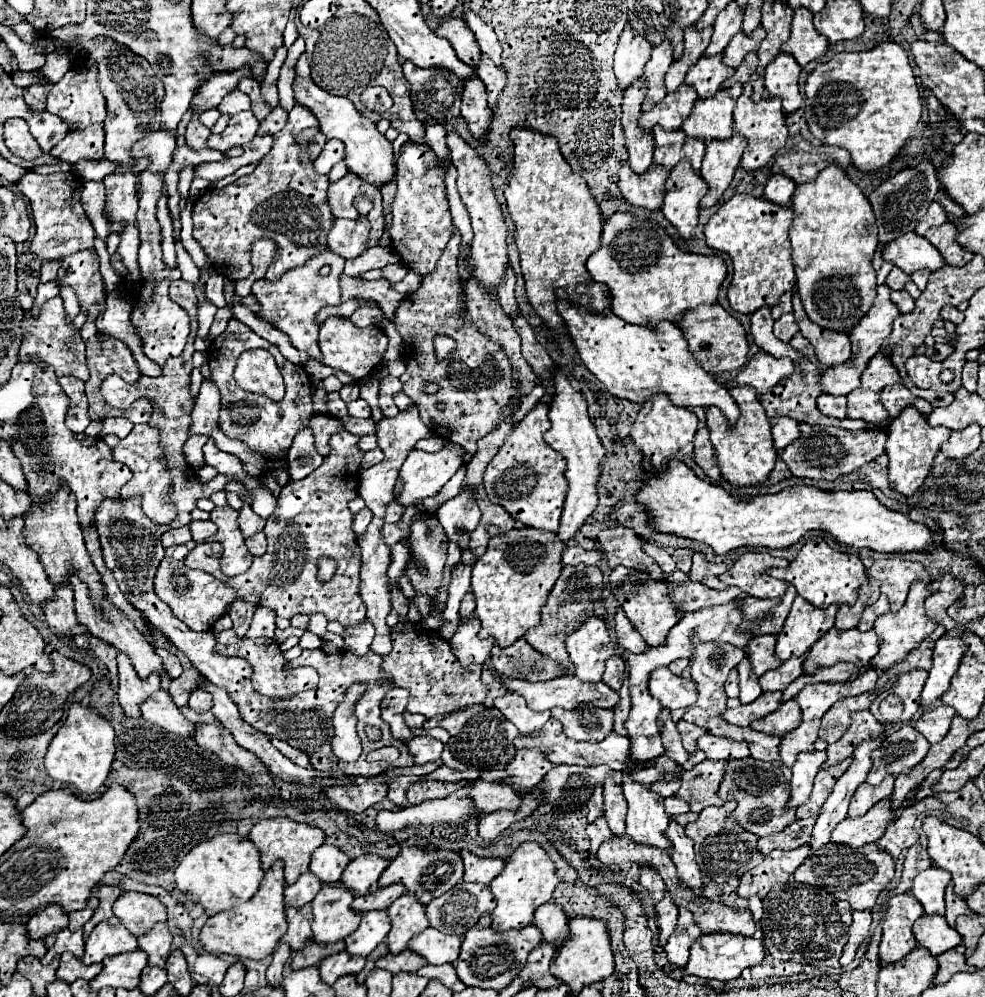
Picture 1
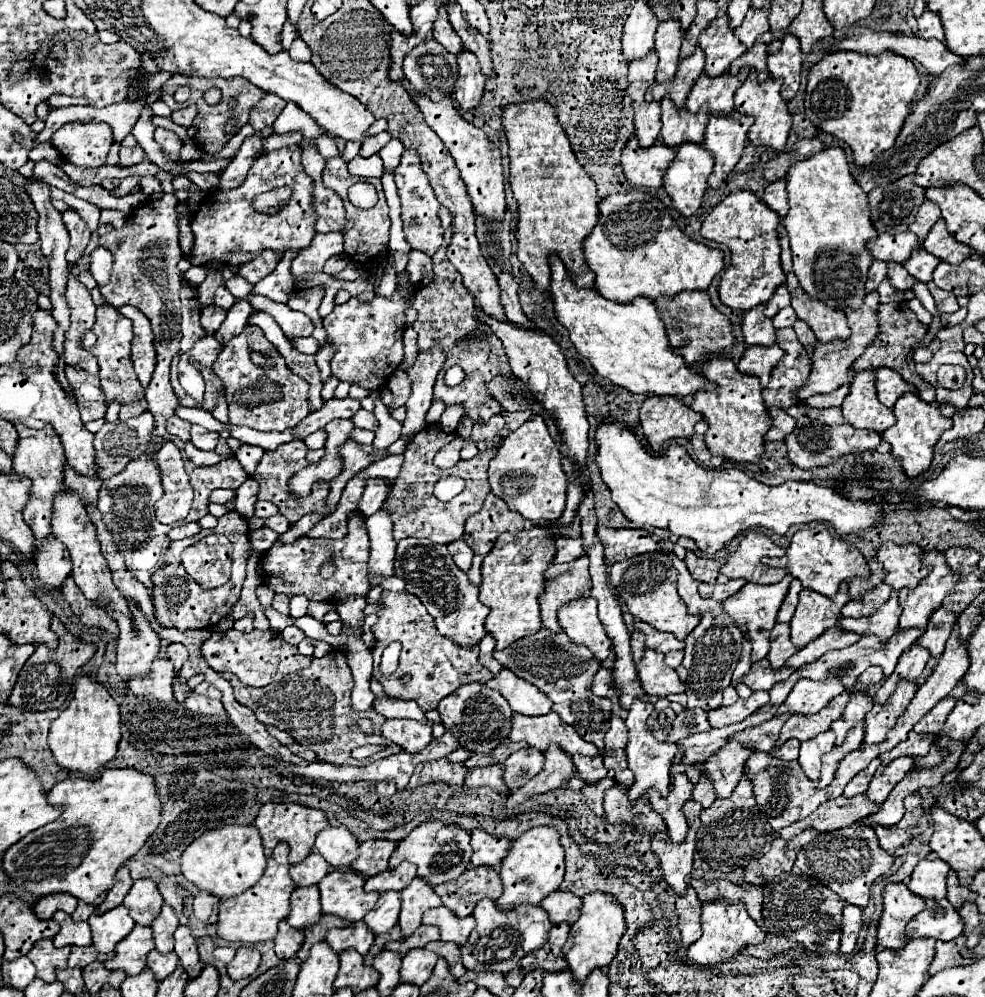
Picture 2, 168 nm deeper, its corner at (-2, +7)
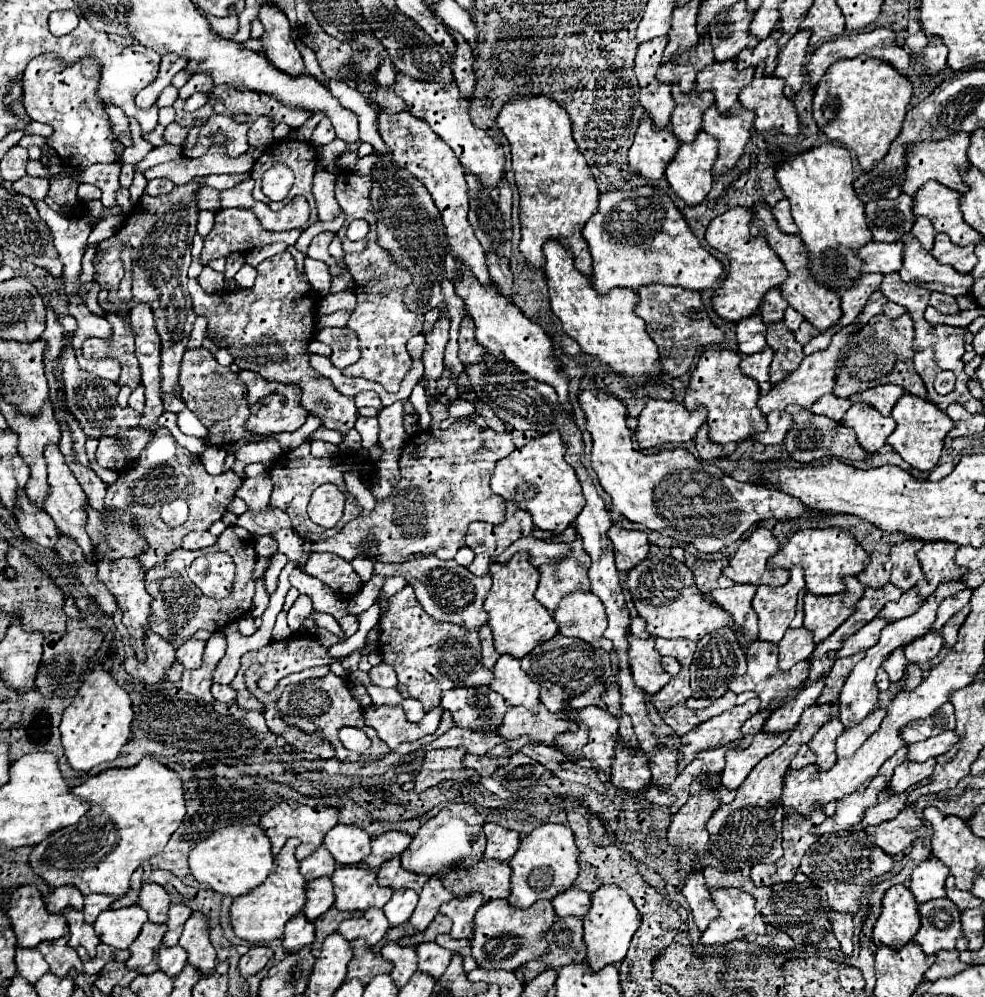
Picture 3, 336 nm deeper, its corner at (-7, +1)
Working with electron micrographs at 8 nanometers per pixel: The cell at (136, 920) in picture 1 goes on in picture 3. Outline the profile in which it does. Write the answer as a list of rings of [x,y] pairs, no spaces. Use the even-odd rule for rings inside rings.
[[[144,883],[140,891],[140,907],[148,913],[148,919],[152,923],[166,923],[168,917],[168,907],[170,907],[170,897],[168,893],[156,885],[156,883]]]

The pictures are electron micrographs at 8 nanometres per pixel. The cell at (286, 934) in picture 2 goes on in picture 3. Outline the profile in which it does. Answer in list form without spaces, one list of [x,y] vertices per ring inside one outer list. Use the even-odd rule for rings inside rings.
[[[298,913],[296,917],[292,917],[292,921],[288,921],[282,943],[288,953],[300,951],[302,947],[312,945],[314,943],[314,923],[308,921],[304,913]]]

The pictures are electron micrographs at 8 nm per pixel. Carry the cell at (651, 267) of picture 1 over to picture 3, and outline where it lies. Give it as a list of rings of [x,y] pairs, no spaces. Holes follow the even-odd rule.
[[[654,185],[602,193],[600,207],[584,225],[582,235],[594,261],[590,281],[598,293],[608,293],[614,287],[636,291],[648,283],[702,291],[712,287],[722,273],[722,263],[698,243],[672,199]]]

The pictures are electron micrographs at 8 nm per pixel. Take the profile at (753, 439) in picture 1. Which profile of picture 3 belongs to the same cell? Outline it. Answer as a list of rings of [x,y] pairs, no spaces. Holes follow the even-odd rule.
[[[706,349],[698,363],[696,369],[690,375],[690,385],[686,389],[684,395],[684,407],[686,409],[696,409],[696,405],[706,405],[708,409],[708,437],[714,443],[740,443],[748,437],[752,437],[758,429],[764,432],[767,429],[765,416],[761,413],[756,405],[758,397],[760,397],[760,389],[756,385],[756,381],[748,379],[742,371],[740,371],[740,353],[738,351],[730,351],[730,349]]]

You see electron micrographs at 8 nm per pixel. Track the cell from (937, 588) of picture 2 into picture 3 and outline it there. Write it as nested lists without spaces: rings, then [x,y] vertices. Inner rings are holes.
[[[926,543],[916,555],[922,565],[922,571],[926,577],[942,577],[942,579],[956,579],[968,573],[968,569],[960,569],[954,563],[954,555],[958,551],[958,545],[952,543]]]

